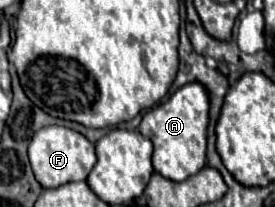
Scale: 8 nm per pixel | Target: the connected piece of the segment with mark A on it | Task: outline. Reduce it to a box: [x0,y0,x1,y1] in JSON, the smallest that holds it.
[138,82,208,182]

